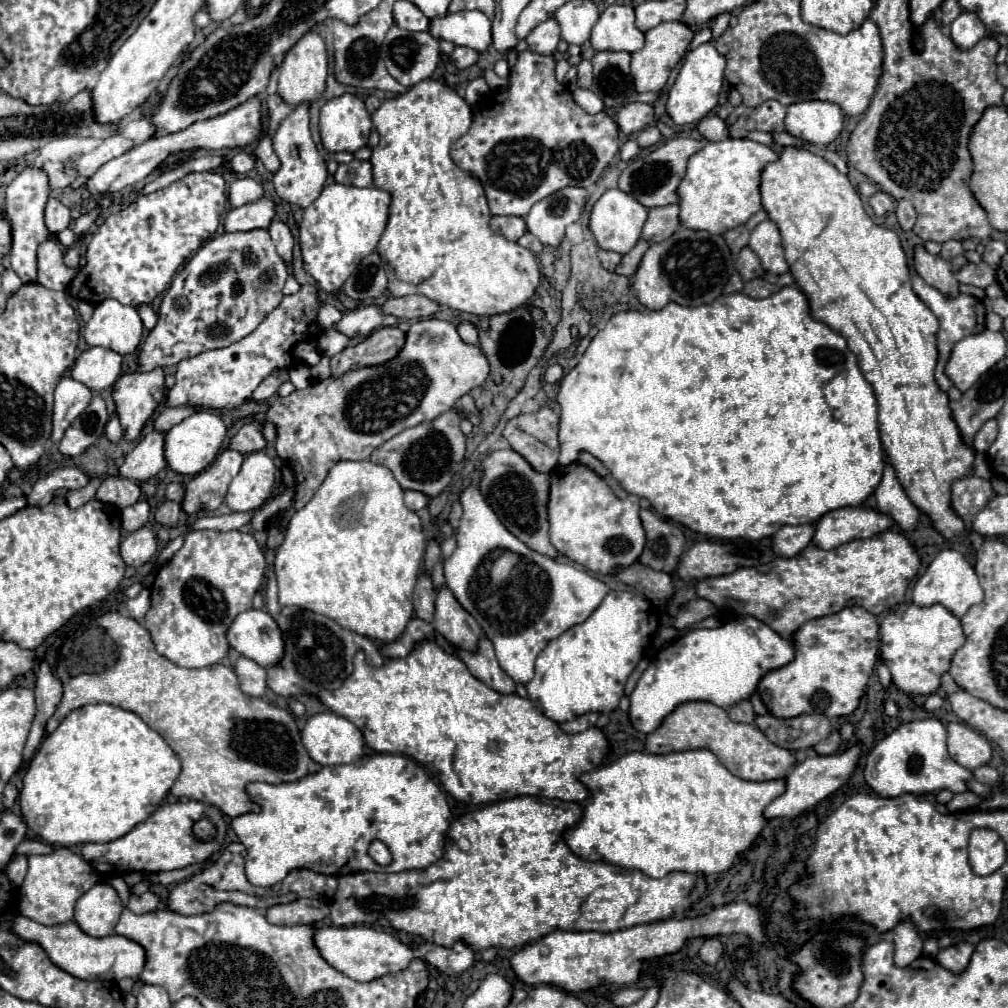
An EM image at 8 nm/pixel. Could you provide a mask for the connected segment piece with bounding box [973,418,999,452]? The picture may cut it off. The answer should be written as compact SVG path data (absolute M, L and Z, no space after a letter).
M995 418L987 420L987 422L981 426L981 430L975 434L975 440L973 440L975 450L977 450L977 452L985 452L985 450L991 446L991 442L995 442L997 430L999 430L999 426L997 426Z

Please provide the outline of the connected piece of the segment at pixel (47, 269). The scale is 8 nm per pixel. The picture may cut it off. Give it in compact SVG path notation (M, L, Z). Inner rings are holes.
M47 240L39 246L37 266L39 266L37 282L51 290L65 290L71 284L71 278L75 278L77 274L77 270L65 266L63 248L53 240Z

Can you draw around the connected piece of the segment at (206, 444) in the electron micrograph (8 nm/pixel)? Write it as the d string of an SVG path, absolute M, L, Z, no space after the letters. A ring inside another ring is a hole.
M197 410L193 416L185 418L183 422L175 424L167 434L165 434L165 460L169 468L177 474L183 476L195 476L201 470L205 470L215 456L219 454L219 448L225 440L227 428L221 422L221 418L211 412L211 410Z

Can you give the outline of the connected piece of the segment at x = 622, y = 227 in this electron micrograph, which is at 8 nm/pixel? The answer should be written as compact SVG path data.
M613 188L613 190L607 190L595 202L591 218L589 218L589 228L591 228L599 248L611 250L617 254L627 254L627 250L631 250L639 242L645 220L647 220L647 208L641 202L637 202L633 196L629 196L627 192Z

